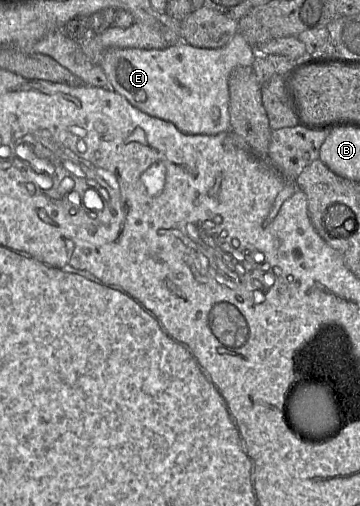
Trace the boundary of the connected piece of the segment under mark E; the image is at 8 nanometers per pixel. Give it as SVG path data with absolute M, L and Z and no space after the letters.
M238 32L230 42L217 49L198 48L188 43L177 43L165 49L108 48L100 56L100 66L111 89L132 106L156 119L173 125L190 135L216 135L230 131L229 78L241 66L252 66L254 48Z

